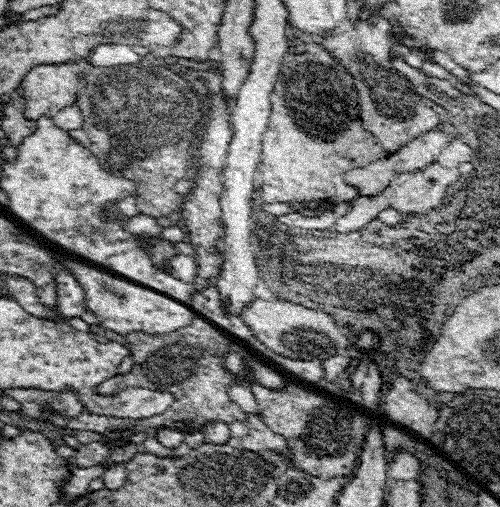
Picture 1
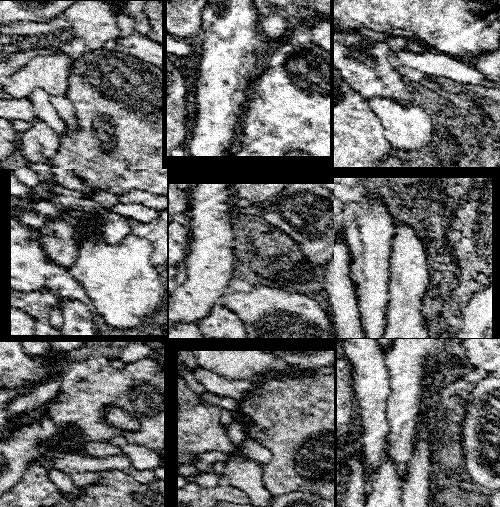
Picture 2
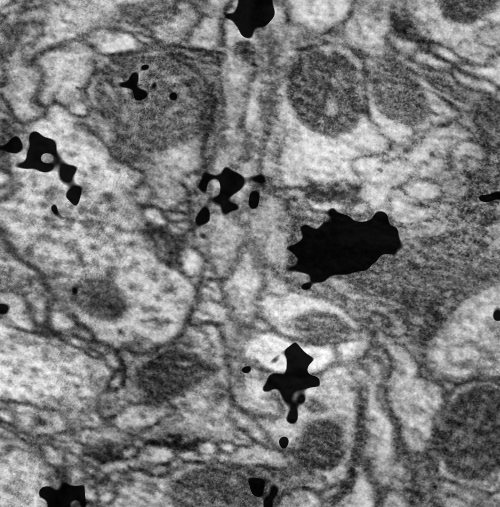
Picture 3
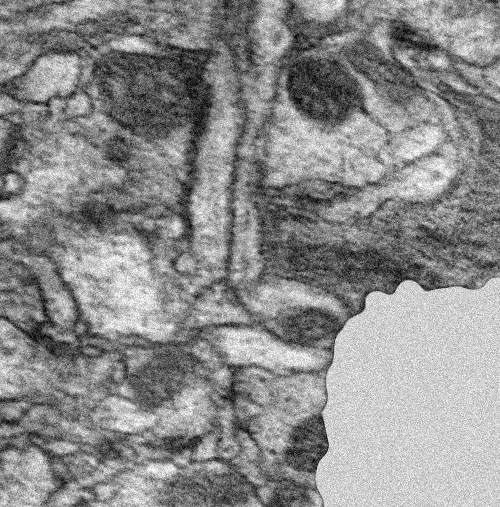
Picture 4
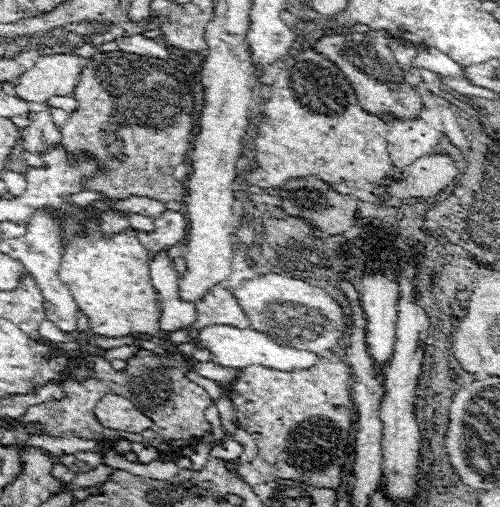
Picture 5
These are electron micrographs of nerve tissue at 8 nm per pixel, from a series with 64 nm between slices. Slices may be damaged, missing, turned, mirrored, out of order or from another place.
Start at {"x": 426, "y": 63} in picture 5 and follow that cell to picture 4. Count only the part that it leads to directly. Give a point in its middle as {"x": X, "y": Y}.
{"x": 437, "y": 58}

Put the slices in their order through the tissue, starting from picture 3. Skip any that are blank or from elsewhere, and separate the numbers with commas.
3, 1, 4, 5, 2

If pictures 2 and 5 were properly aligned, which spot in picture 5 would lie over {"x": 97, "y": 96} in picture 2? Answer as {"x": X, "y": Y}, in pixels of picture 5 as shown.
{"x": 102, "y": 95}

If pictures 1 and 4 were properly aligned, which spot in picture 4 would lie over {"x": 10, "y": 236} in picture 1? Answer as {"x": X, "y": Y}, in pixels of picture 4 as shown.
{"x": 0, "y": 252}

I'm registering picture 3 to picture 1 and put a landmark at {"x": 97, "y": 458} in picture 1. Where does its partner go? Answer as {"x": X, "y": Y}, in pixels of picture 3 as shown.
{"x": 89, "y": 470}

